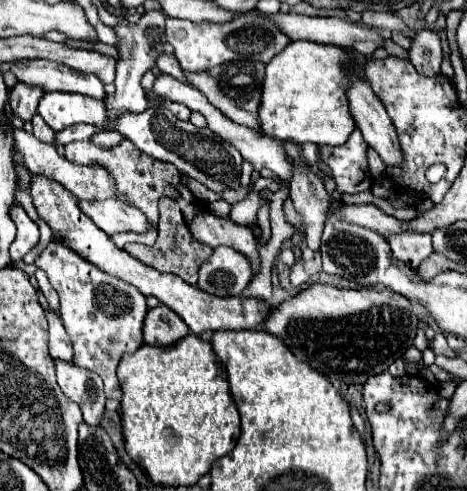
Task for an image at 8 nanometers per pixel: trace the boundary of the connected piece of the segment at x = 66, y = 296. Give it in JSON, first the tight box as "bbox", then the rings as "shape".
{"bbox":[35,244,147,400],"shape":[[[49,244],[35,260],[61,300],[61,318],[67,334],[73,340],[75,364],[83,366],[103,378],[107,398],[121,400],[123,392],[117,380],[117,364],[125,352],[135,352],[143,346],[143,320],[147,314],[145,296],[129,286],[125,280],[111,276],[97,266],[85,262],[79,254],[73,254],[63,244]]]}

